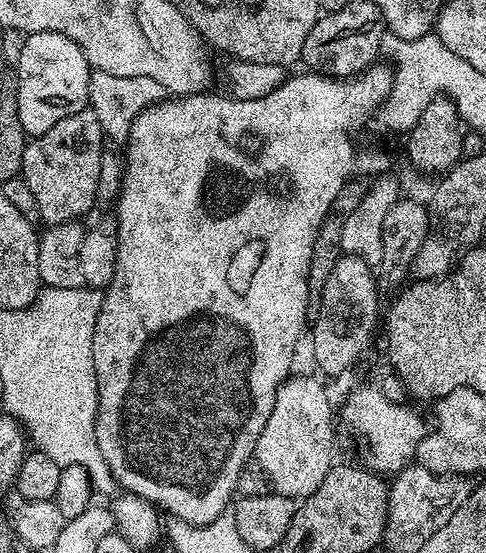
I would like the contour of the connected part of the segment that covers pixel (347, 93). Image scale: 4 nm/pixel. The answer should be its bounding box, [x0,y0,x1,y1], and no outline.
[94,66,392,524]

